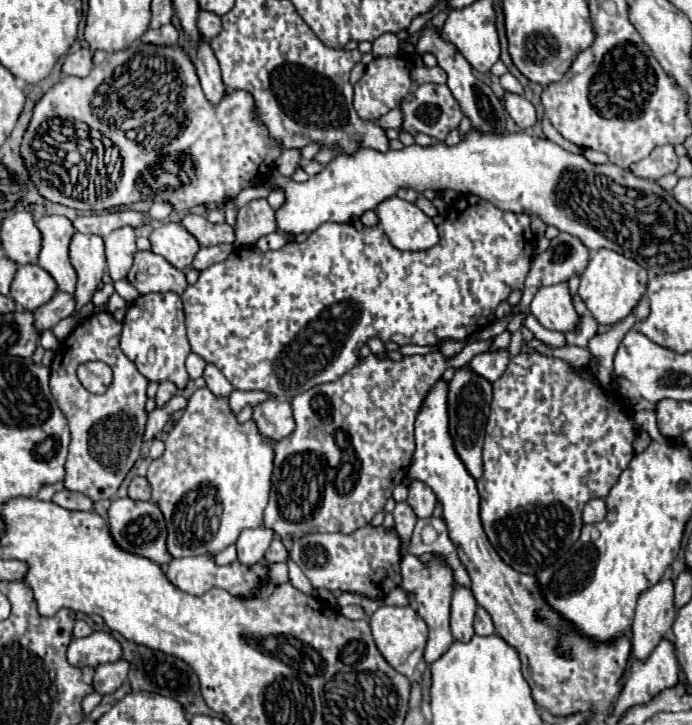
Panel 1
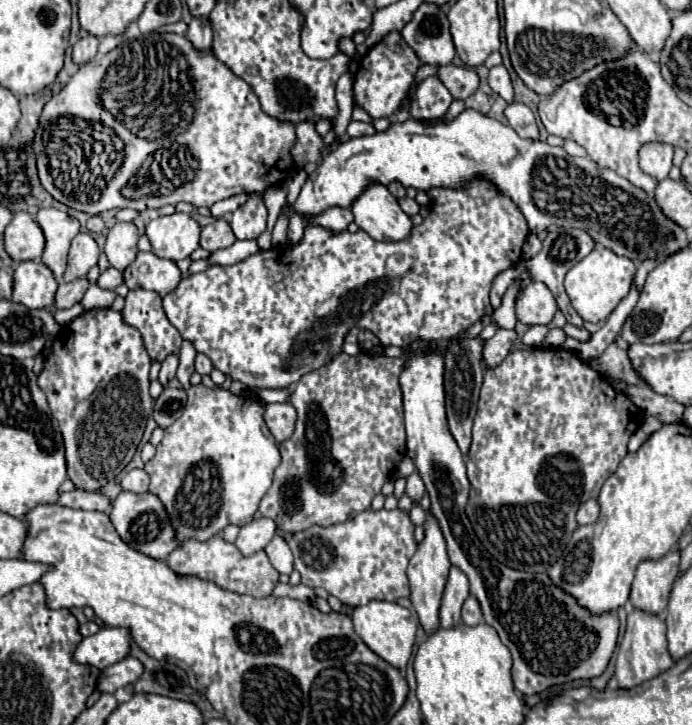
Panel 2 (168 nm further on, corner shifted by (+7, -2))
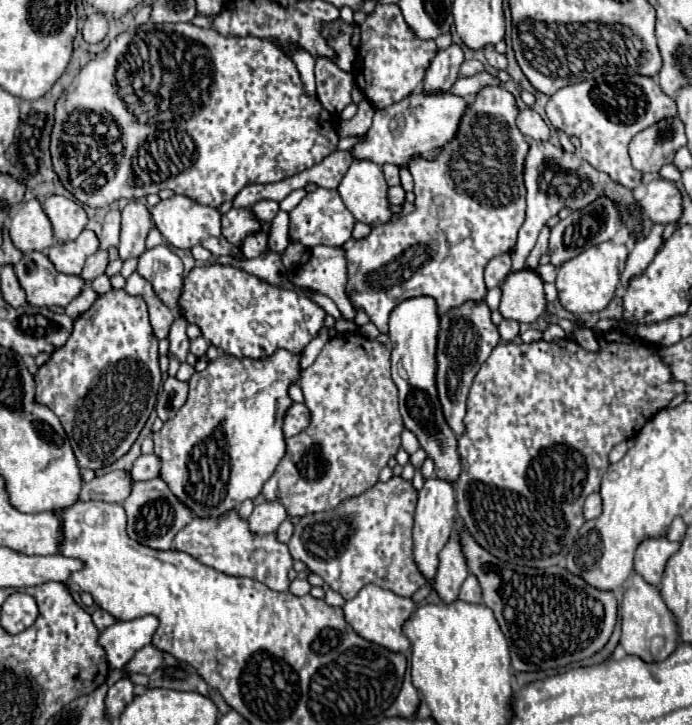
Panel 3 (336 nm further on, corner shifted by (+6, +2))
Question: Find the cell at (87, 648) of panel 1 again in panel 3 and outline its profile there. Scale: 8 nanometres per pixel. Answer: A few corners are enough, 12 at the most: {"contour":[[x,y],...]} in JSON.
{"contour":[[157,617],[117,621],[99,635],[111,669],[151,643]]}

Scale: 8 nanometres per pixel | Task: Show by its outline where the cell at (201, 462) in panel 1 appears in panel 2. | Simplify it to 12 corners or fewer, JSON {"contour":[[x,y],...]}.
{"contour":[[188,389],[144,465],[178,539],[254,519],[280,465],[256,395]]}

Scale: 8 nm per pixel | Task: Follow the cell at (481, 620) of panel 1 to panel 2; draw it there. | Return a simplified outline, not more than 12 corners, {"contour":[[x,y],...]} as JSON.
{"contour":[[468,595],[462,607],[462,621],[478,625],[484,621],[480,603]]}

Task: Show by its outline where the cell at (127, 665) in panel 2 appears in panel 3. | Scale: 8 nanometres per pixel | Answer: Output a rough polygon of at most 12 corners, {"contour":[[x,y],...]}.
{"contour":[[145,645],[123,667],[125,673],[151,675],[161,665],[161,651]]}

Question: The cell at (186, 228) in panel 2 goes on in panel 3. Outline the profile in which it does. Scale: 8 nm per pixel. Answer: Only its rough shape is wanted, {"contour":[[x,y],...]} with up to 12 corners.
{"contour":[[183,195],[151,209],[177,249],[239,255],[221,235],[221,215]]}

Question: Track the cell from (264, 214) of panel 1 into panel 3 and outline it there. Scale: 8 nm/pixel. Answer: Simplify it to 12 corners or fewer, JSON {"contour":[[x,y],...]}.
{"contour":[[259,201],[251,207],[261,223],[273,221],[279,213],[277,201]]}

